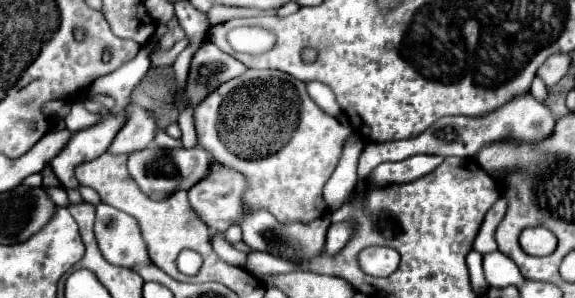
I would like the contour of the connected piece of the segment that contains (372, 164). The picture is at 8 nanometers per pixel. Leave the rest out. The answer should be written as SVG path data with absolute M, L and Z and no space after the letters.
M531 94L519 96L511 100L509 104L493 110L491 114L483 118L467 118L467 116L443 116L439 118L431 128L427 128L423 134L407 140L395 140L395 142L369 142L359 158L359 178L367 178L373 168L377 168L383 162L401 162L415 154L439 154L439 156L459 156L459 158L473 158L479 154L481 146L487 146L491 142L517 142L517 144L539 144L541 138L551 134L551 128L539 128L533 122L553 122L551 110L537 102Z

